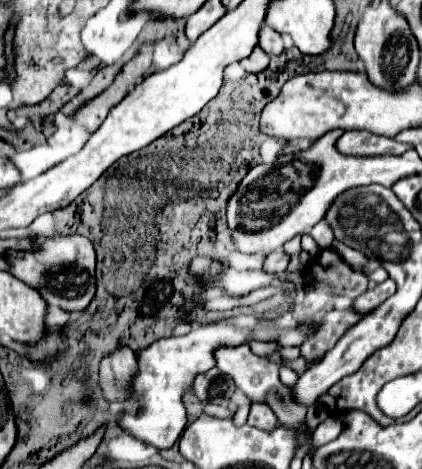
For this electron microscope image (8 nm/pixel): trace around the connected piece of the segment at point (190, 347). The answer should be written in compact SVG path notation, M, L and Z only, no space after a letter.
M218 320L206 326L200 326L192 330L186 336L170 336L154 342L146 350L140 352L138 356L138 376L134 378L134 392L144 398L144 408L140 416L130 416L122 414L120 426L126 434L146 442L148 446L154 446L158 450L170 448L182 434L186 426L186 410L182 404L182 394L184 388L194 380L196 374L210 370L216 366L214 362L214 350L224 348L224 346L240 346L248 344L250 340L260 340L260 342L276 342L282 348L290 346L302 346L314 332L318 330L318 320L312 320L308 324L296 326L296 328L274 328L268 326L264 320L256 320L252 326L240 326L234 324L232 320Z

